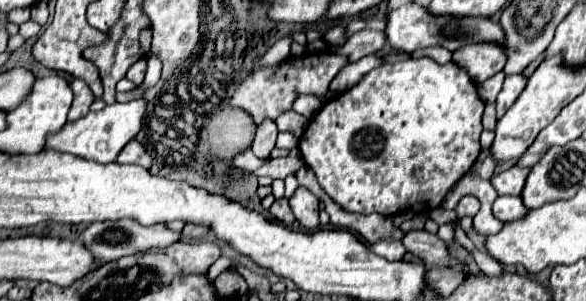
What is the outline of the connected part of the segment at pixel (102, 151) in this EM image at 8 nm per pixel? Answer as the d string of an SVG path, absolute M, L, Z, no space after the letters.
M134 98L124 104L110 104L104 110L88 112L78 122L70 122L60 132L50 134L50 138L46 140L46 148L58 150L58 152L70 152L80 158L102 162L102 164L116 162L116 156L120 154L120 150L130 140L134 140L136 134L140 132L144 114L146 114L146 98Z

